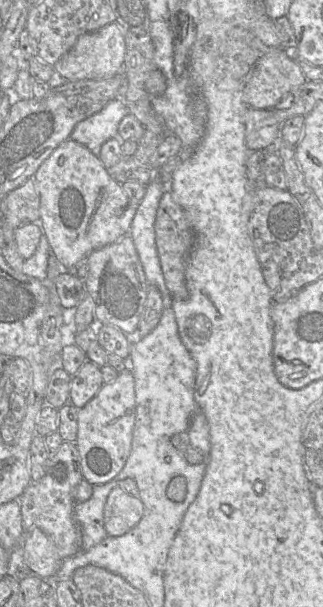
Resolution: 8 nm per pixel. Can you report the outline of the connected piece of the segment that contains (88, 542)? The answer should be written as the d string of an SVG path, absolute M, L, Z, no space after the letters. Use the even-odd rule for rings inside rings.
M114 478L107 483L92 486L91 497L74 505L74 517L82 531L80 551L89 550L108 536L104 528L104 506L109 493L118 486L118 482Z

